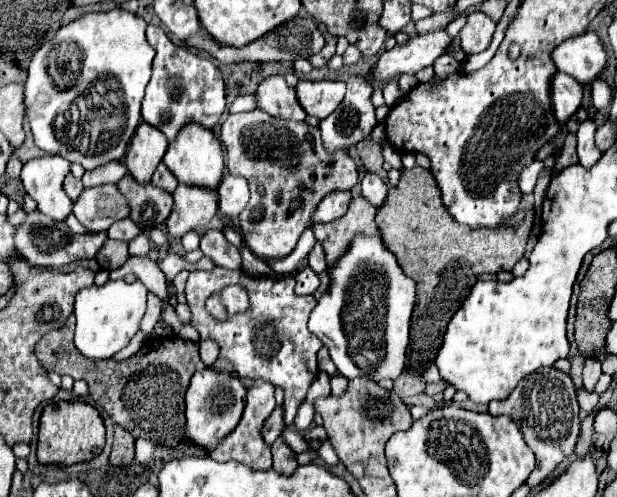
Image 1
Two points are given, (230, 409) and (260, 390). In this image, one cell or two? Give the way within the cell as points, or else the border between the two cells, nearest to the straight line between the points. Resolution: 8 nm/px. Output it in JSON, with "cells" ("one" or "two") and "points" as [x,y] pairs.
{"cells":"two","points":[[208,449],[215,448],[218,442],[238,425],[245,408],[247,389]]}

